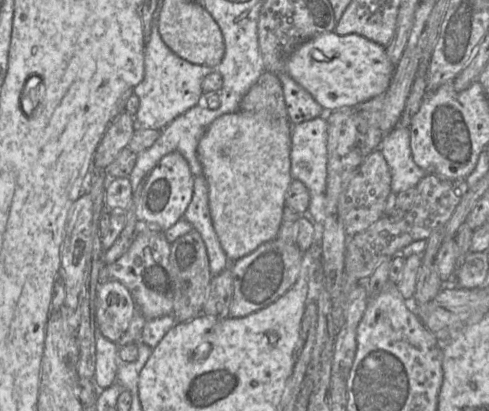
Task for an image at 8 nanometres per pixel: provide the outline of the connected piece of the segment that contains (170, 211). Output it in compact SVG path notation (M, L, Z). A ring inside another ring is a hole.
M173 151L161 158L150 172L136 209L137 219L147 225L158 225L166 231L179 221L189 206L194 192L194 178L186 158L178 151Z

